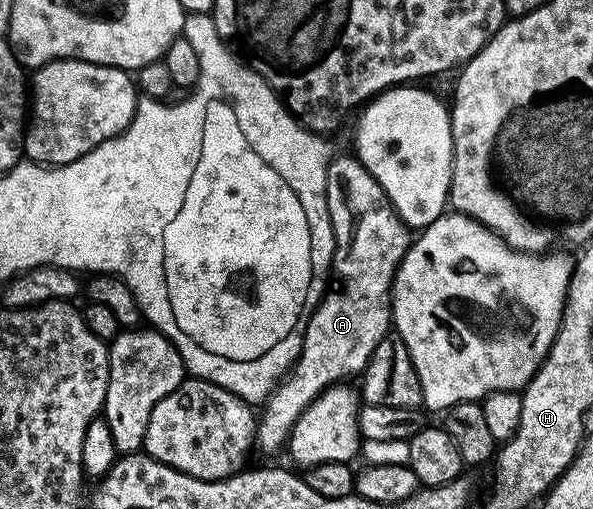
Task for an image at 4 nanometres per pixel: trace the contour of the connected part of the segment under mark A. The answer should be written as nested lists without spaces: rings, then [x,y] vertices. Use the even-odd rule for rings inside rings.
[[[352,153],[341,154],[332,157],[329,162],[327,170],[327,184],[325,185],[325,199],[327,200],[328,216],[332,224],[333,232],[333,260],[331,263],[331,277],[327,282],[327,289],[320,302],[313,307],[313,314],[309,317],[309,323],[305,329],[305,335],[301,341],[301,352],[297,356],[297,361],[292,367],[291,372],[286,373],[284,379],[277,383],[272,394],[265,399],[263,403],[263,409],[265,411],[259,414],[259,417],[255,422],[255,442],[256,445],[261,445],[265,450],[277,450],[286,445],[289,440],[289,432],[292,430],[293,425],[296,424],[298,416],[308,408],[315,399],[320,397],[325,390],[332,386],[344,383],[345,378],[349,378],[352,374],[360,375],[364,371],[366,364],[369,363],[369,358],[375,352],[375,348],[387,337],[391,330],[391,291],[393,289],[393,278],[397,274],[397,266],[401,262],[401,257],[405,255],[406,250],[409,249],[409,243],[411,241],[410,227],[406,226],[398,217],[396,210],[393,209],[393,205],[389,202],[389,197],[385,195],[385,189],[375,180],[375,176],[371,176],[367,172],[367,168],[361,164],[358,158]]]

